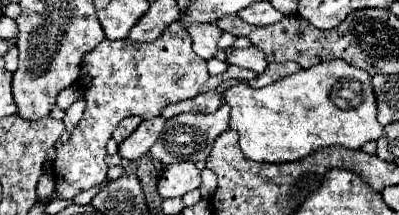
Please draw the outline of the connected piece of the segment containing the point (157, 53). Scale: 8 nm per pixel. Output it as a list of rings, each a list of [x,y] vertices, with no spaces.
[[[172,22],[154,42],[130,44],[122,40],[104,40],[84,56],[84,70],[92,76],[92,84],[84,94],[86,110],[82,120],[70,134],[68,146],[58,150],[54,160],[54,180],[58,198],[74,198],[84,190],[104,182],[108,166],[104,162],[106,142],[120,120],[128,116],[152,118],[168,104],[194,98],[202,84],[210,78],[206,60],[192,50],[192,38],[182,22]]]

